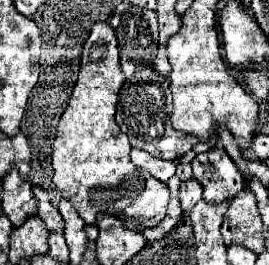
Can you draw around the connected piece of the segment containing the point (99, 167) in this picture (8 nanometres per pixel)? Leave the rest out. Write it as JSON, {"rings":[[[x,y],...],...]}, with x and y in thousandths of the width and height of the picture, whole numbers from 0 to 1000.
{"rings":[[[390,79],[353,87],[301,208],[294,291],[242,404],[167,374],[167,343],[145,321],[145,336],[115,351],[100,442],[78,479],[108,540],[197,540],[197,691],[242,751],[271,758],[316,842],[353,842],[361,804],[405,804],[450,826],[472,864],[532,879],[613,826],[636,728],[613,691],[487,615],[480,525],[428,464],[442,336],[465,298],[442,260],[442,185],[420,102]]]}

